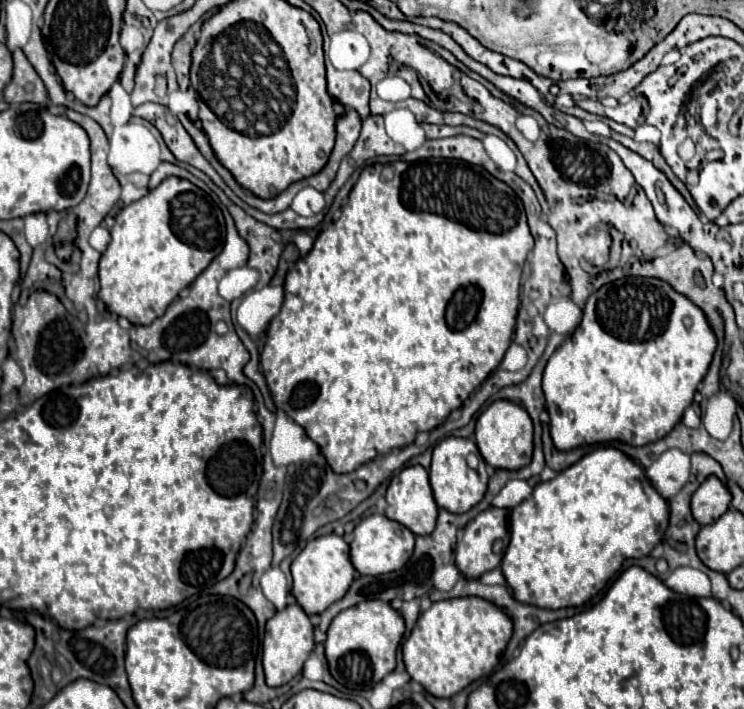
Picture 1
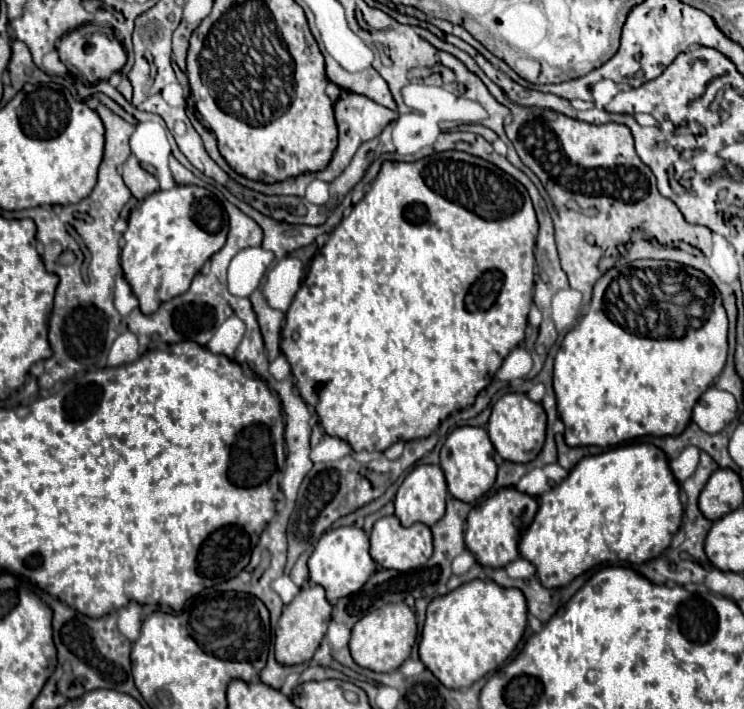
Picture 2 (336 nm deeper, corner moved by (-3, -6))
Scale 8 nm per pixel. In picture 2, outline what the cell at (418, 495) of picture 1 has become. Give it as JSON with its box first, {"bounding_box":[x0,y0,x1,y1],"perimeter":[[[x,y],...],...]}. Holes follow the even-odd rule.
{"bounding_box":[395,464,447,526],"perimeter":[[[421,464],[421,466],[413,468],[413,472],[407,474],[407,478],[403,480],[403,484],[397,490],[395,516],[401,520],[403,526],[411,526],[415,522],[433,526],[445,514],[445,498],[447,498],[447,484],[445,484],[441,468],[433,466],[433,464]]]}

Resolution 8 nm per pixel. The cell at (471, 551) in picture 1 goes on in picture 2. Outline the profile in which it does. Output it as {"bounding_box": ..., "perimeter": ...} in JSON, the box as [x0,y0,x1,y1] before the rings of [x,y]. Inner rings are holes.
{"bounding_box":[465,488,537,568],"perimeter":[[[503,488],[495,496],[479,502],[467,516],[465,528],[465,544],[475,554],[481,566],[503,568],[509,562],[519,558],[517,540],[521,530],[525,530],[537,512],[537,500],[529,494],[517,492],[515,488]]]}

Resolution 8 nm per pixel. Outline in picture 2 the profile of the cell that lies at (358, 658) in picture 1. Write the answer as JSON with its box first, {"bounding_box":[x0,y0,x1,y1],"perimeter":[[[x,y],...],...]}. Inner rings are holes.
{"bounding_box":[349,604,417,672],"perimeter":[[[387,604],[375,612],[369,612],[359,620],[351,630],[349,650],[353,660],[373,672],[393,672],[397,670],[411,654],[411,648],[417,638],[415,614],[407,604]]]}

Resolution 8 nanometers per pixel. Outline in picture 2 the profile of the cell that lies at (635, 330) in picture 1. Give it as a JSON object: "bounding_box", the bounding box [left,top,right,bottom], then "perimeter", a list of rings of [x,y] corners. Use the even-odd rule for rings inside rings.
{"bounding_box":[553,260,727,446],"perimeter":[[[635,260],[623,266],[615,266],[607,270],[593,288],[593,300],[589,304],[589,312],[579,320],[579,324],[563,338],[563,344],[555,356],[555,372],[553,372],[553,390],[557,396],[557,412],[565,424],[565,442],[569,446],[619,446],[627,440],[641,436],[677,436],[687,428],[691,420],[691,412],[695,400],[713,386],[715,378],[721,374],[727,358],[727,312],[721,304],[721,294],[713,286],[713,282],[699,270],[669,262],[669,260]]]}

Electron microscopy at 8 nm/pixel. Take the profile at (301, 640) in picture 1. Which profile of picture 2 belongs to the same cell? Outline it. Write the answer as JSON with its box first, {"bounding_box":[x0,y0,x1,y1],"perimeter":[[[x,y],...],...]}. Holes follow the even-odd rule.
{"bounding_box":[275,584,331,666],"perimeter":[[[309,584],[301,588],[301,592],[295,596],[291,604],[283,608],[283,614],[279,618],[277,630],[275,630],[275,658],[283,666],[295,666],[295,664],[307,664],[315,650],[319,648],[327,626],[331,622],[331,604],[325,600],[325,592],[317,584]]]}

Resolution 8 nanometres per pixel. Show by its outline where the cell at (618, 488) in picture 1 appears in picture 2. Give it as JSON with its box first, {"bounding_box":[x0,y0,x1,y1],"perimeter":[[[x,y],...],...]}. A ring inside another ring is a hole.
{"bounding_box":[519,444,683,588],"perimeter":[[[653,444],[617,446],[599,456],[579,460],[561,484],[539,496],[535,520],[531,522],[531,528],[519,536],[519,554],[535,566],[535,576],[545,588],[563,588],[599,564],[641,564],[659,556],[679,530],[681,516],[683,504],[679,498],[679,484],[671,476],[667,456]]]}

